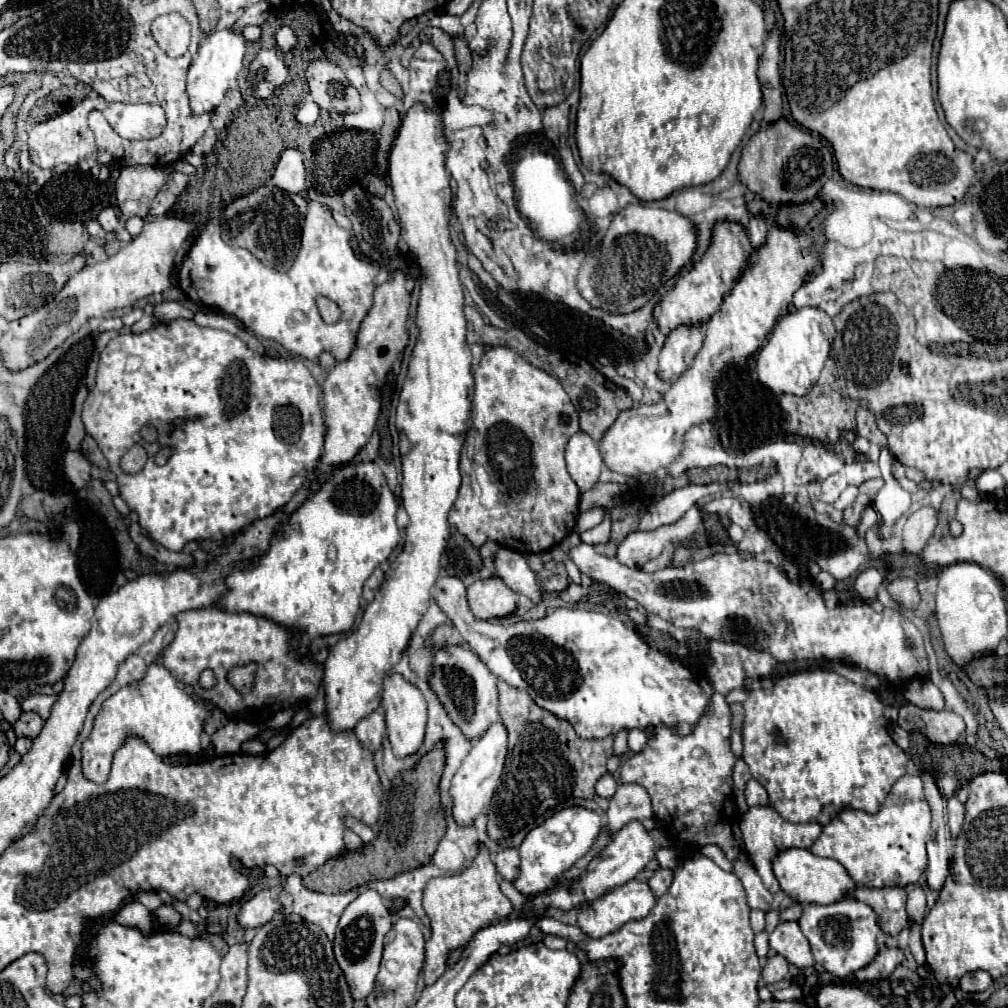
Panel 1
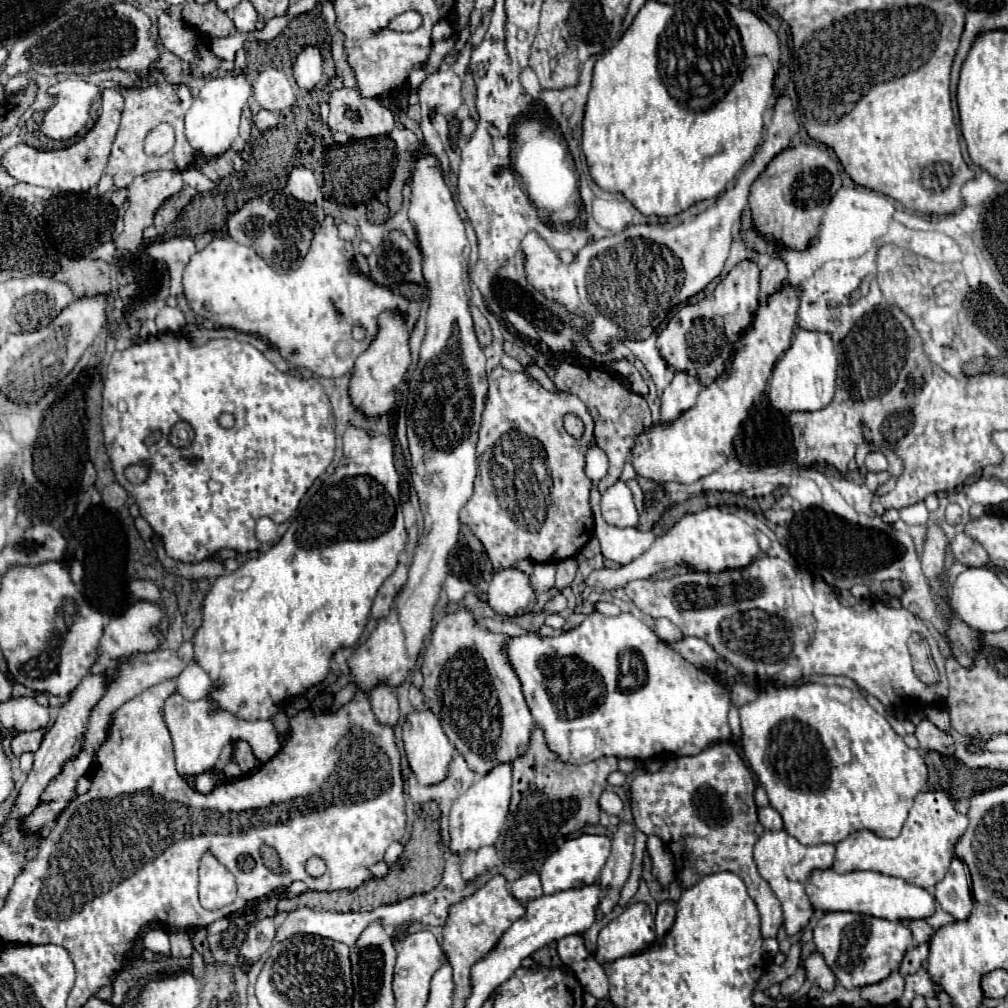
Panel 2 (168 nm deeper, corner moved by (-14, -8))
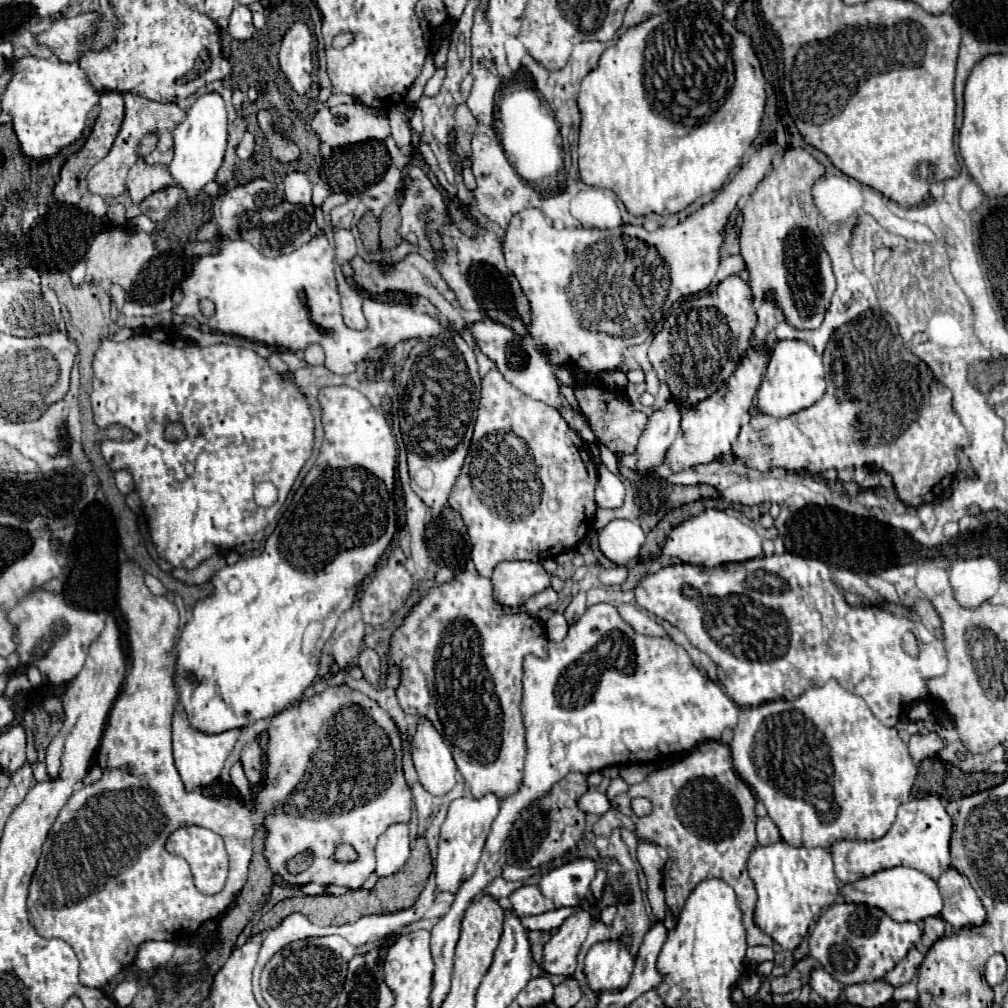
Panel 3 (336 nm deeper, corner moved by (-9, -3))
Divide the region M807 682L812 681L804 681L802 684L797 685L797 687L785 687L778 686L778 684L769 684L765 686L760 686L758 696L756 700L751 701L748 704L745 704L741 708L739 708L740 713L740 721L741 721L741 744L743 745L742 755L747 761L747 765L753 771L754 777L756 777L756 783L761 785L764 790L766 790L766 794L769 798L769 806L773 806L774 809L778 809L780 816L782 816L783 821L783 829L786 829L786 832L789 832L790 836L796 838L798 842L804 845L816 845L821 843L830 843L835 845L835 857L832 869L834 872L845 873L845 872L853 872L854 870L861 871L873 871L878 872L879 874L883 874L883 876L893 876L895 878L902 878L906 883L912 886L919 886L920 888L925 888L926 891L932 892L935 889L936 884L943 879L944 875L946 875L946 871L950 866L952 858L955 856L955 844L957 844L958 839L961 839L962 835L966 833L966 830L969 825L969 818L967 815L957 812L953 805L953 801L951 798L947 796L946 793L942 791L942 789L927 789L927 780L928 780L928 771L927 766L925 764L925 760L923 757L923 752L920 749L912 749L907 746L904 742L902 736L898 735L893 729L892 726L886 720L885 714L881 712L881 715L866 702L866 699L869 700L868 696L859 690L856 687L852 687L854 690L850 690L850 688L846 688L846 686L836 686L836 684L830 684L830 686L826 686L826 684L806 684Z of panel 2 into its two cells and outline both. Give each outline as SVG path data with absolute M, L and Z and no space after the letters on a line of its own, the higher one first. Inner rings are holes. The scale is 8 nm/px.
M804 681L802 684L797 685L797 687L785 687L785 686L778 686L778 684L769 684L765 686L760 686L758 696L756 700L753 702L751 701L748 704L745 704L741 708L739 708L740 713L740 721L741 721L741 744L743 745L742 755L747 761L747 765L751 768L751 771L753 771L754 777L756 777L756 783L761 785L764 790L766 790L766 794L769 798L769 806L773 806L774 809L778 809L778 812L780 813L780 816L782 816L783 821L783 829L786 829L786 832L789 832L790 836L793 838L796 838L798 842L804 844L804 845L816 845L821 843L830 843L830 844L837 844L837 842L840 842L850 836L850 834L855 833L857 830L872 830L876 835L882 838L886 839L892 839L894 837L898 837L900 835L900 831L902 830L904 826L904 822L906 822L908 818L908 814L910 811L910 808L914 805L914 799L916 799L916 795L918 795L919 792L925 791L927 789L927 780L928 780L928 771L927 766L925 764L925 760L923 757L923 752L920 751L920 749L912 749L907 746L907 744L904 742L904 739L902 736L898 735L893 729L892 726L888 723L888 720L886 720L885 714L881 712L881 715L866 702L866 699L869 700L868 696L862 692L862 690L859 690L856 687L852 687L854 690L850 690L850 688L846 688L846 686L836 686L836 684L830 684L830 686L826 686L826 684L806 684L807 682L812 681Z
M925 789L919 792L898 837L886 839L872 830L857 830L835 844L832 869L838 873L854 870L878 872L883 876L902 878L912 886L932 892L946 875L955 856L955 844L966 833L969 825L967 815L957 812L953 803L942 789Z

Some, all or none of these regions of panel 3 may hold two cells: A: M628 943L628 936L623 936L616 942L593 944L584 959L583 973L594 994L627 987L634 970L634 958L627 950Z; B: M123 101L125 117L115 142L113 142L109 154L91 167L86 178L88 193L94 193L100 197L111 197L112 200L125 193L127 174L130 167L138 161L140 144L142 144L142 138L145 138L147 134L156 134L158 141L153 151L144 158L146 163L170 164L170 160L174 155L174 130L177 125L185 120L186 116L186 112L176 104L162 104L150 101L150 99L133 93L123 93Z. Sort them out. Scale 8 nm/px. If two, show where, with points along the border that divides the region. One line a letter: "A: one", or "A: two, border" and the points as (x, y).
A: one
B: one

